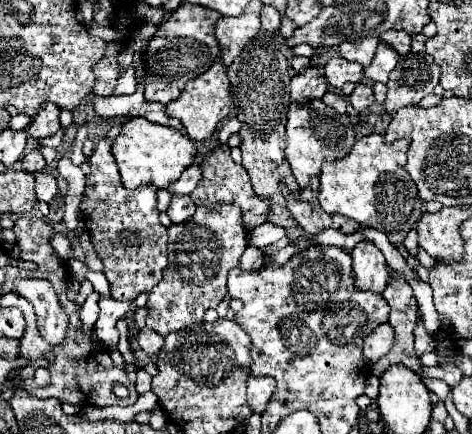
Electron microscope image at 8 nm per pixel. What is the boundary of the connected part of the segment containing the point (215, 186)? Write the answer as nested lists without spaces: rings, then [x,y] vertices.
[[[217,146],[213,150],[213,154],[205,160],[203,178],[201,178],[199,186],[191,192],[191,200],[197,206],[207,206],[207,208],[215,208],[219,204],[237,204],[237,206],[241,206],[243,222],[245,222],[247,230],[253,230],[255,226],[267,222],[267,202],[259,200],[259,196],[255,196],[255,192],[251,192],[249,174],[245,172],[245,168],[241,164],[235,164],[231,160],[231,154],[229,154],[227,146]]]

